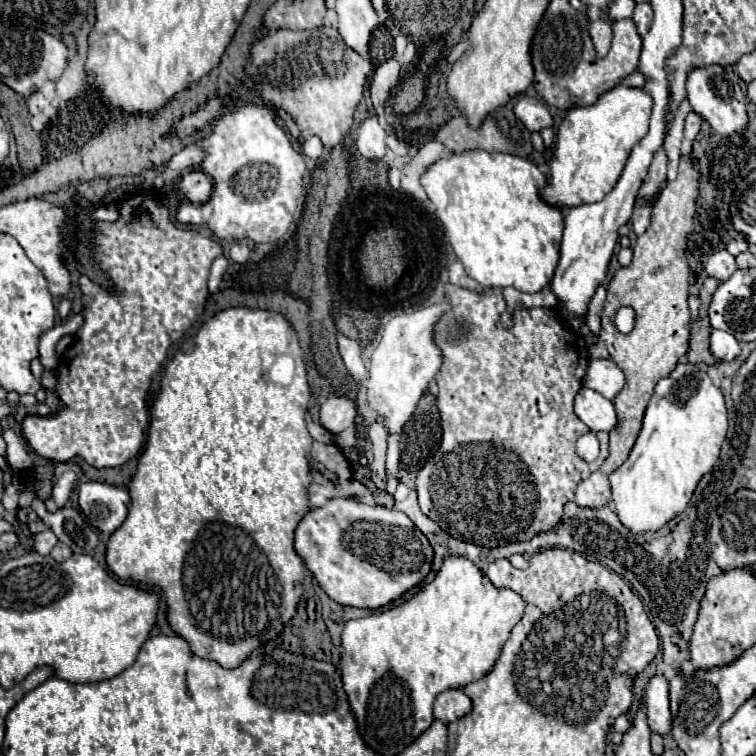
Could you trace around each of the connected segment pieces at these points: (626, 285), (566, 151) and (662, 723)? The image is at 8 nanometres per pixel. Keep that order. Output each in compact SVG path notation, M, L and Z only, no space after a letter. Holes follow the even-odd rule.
M683 158L679 164L679 174L669 182L657 202L653 204L651 226L643 236L635 240L633 262L625 268L619 268L607 288L607 300L601 314L601 336L587 348L589 358L607 358L613 360L627 378L625 388L613 400L617 412L617 426L609 432L609 456L603 466L581 482L575 490L573 502L579 508L603 508L611 502L609 474L617 470L629 456L633 442L641 430L643 412L653 396L653 386L657 378L663 378L673 370L673 366L685 360L689 346L689 308L687 308L687 288L689 288L689 266L685 258L685 240L693 232L693 216L697 202L699 170L691 158ZM629 306L635 310L635 326L629 334L619 334L613 316L617 308Z
M617 84L615 88L603 92L593 106L571 108L559 126L557 142L555 142L555 156L549 162L551 178L549 178L547 188L543 188L541 196L553 206L573 208L585 202L601 200L605 194L609 194L623 172L623 166L629 158L631 148L647 134L651 106L653 106L653 98L643 88L631 88L625 84Z
M653 676L645 688L647 700L647 718L649 728L655 734L671 732L671 712L669 712L669 682L665 676Z

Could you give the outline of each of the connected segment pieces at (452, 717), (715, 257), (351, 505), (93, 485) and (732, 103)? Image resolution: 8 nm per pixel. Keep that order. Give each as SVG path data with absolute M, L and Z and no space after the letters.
M447 690L435 700L435 718L449 724L467 716L473 708L471 698L463 690Z
M717 250L717 252L713 252L709 256L709 260L705 264L705 270L707 270L709 276L725 280L725 278L729 278L737 270L735 258L727 250Z
M333 498L303 516L295 530L295 550L331 600L371 610L389 606L421 584L433 564L429 540L407 514L345 498Z
M83 482L79 486L79 508L93 528L113 534L127 518L131 498L125 488L105 482Z
M709 66L709 68L697 68L687 78L687 92L689 92L689 104L693 112L697 112L703 120L709 122L709 126L729 138L729 136L743 136L749 116L747 116L747 96L741 92L739 76L731 70L727 74L727 68L723 66Z

